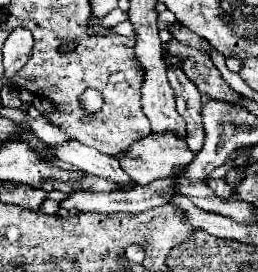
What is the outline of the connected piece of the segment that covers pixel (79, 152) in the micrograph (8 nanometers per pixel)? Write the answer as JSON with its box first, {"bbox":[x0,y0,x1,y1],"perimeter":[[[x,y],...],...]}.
{"bbox":[53,139,133,189],"perimeter":[[[69,139],[69,141],[55,145],[53,157],[57,157],[59,161],[75,165],[83,173],[113,179],[119,185],[125,185],[125,189],[129,189],[127,185],[133,185],[133,181],[129,181],[129,177],[125,177],[125,171],[121,169],[121,165],[115,157],[105,155],[93,147],[87,147],[75,139]]]}

